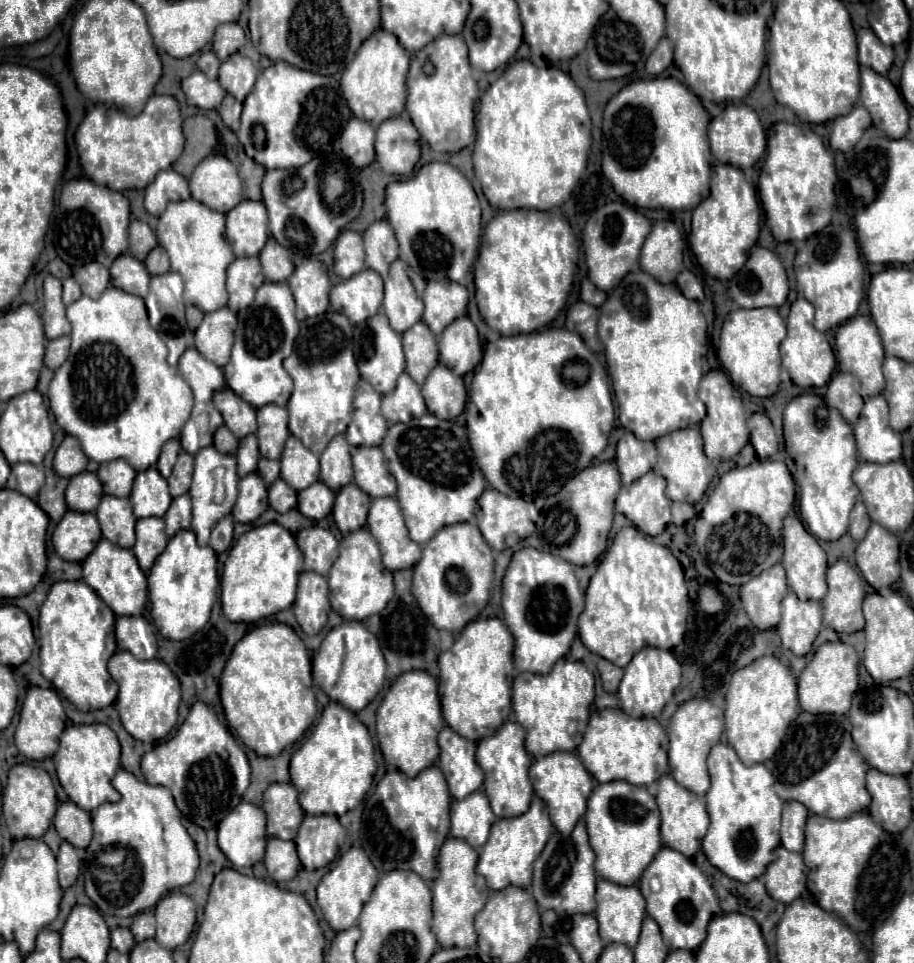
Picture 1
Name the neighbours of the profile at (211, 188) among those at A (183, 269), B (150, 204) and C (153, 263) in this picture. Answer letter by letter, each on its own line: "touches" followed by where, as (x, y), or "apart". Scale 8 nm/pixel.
A: touches (206, 205)
B: touches (189, 188)
C: apart

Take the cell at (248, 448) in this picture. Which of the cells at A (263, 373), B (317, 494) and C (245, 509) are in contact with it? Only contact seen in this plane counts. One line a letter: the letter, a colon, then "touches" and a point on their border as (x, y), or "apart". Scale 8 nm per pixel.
A: apart
B: apart
C: touches (247, 474)

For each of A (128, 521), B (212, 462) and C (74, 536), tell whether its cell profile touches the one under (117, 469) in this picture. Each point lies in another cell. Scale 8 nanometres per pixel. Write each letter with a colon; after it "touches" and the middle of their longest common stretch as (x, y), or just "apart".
A: touches (115, 495)
B: apart
C: apart

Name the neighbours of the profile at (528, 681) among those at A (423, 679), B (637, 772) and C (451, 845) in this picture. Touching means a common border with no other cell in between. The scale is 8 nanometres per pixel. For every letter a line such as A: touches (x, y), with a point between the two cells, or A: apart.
A: apart
B: touches (585, 730)
C: apart

